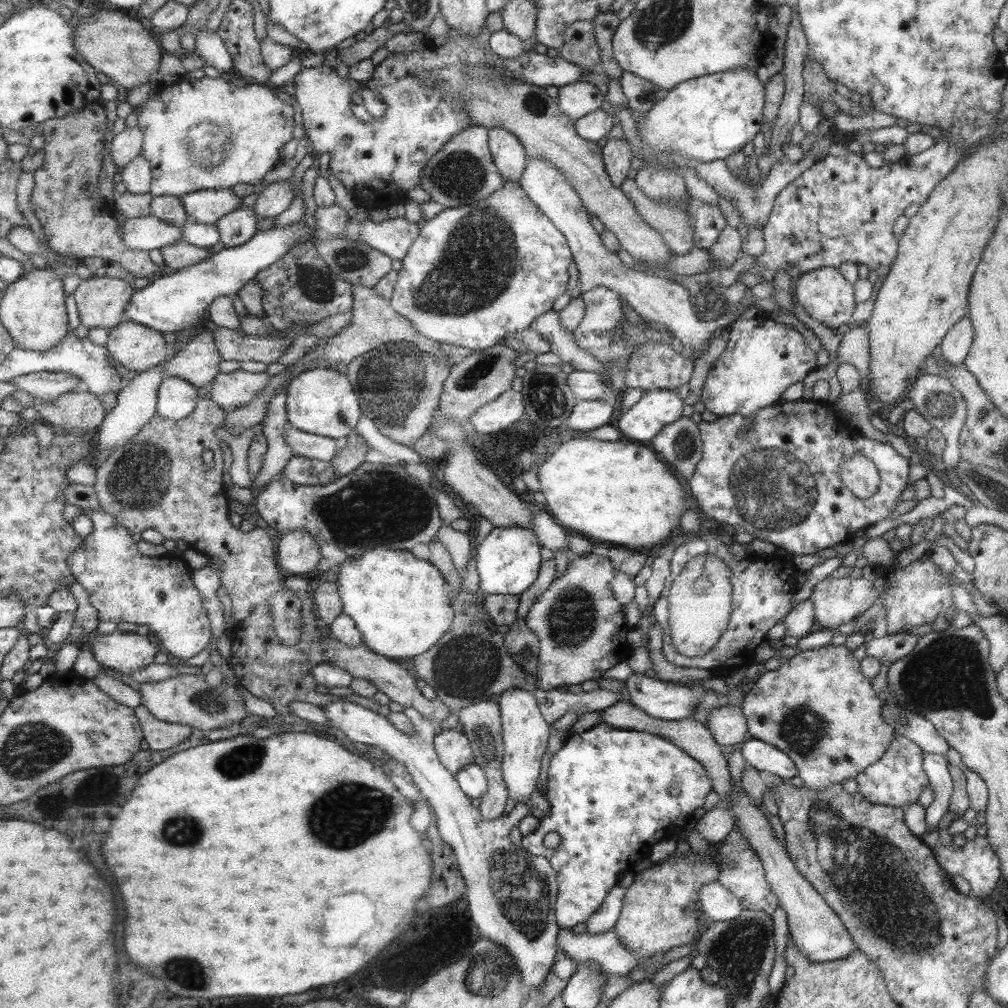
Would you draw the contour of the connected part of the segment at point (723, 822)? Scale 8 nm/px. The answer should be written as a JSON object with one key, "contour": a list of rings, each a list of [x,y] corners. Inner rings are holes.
{"contour":[[[712,807],[696,820],[695,831],[712,845],[720,844],[734,828],[735,820],[727,809]]]}

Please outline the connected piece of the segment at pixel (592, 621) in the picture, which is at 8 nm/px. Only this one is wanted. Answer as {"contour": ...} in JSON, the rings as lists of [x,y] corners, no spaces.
{"contour":[[[591,552],[585,556],[571,555],[563,574],[555,578],[547,590],[530,606],[524,622],[538,638],[538,663],[533,674],[537,689],[549,691],[562,685],[566,687],[581,685],[585,680],[600,678],[607,668],[629,658],[631,648],[627,644],[625,634],[631,628],[625,626],[623,612],[609,590],[613,570],[612,563],[603,556]]]}

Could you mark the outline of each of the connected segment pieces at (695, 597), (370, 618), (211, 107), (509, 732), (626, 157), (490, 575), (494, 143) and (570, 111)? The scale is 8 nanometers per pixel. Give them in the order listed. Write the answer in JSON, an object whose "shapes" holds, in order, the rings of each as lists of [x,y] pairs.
{"shapes":[[[[700,554],[690,558],[685,563],[683,570],[679,572],[679,576],[673,579],[669,594],[667,594],[667,621],[669,640],[677,654],[689,657],[703,656],[716,645],[726,631],[732,610],[731,586],[728,580],[731,574],[731,571],[719,558]]],[[[385,547],[365,551],[339,566],[336,583],[343,606],[341,613],[353,620],[361,633],[362,643],[371,652],[388,659],[411,658],[427,652],[444,636],[455,618],[455,612],[449,606],[450,598],[443,590],[445,582],[437,568],[433,568],[429,561],[413,558],[409,551],[393,551]]],[[[203,77],[181,81],[152,97],[139,108],[138,125],[145,133],[141,157],[152,163],[154,181],[151,194],[155,197],[182,197],[200,190],[229,188],[235,184],[257,184],[280,161],[283,144],[291,141],[293,110],[283,104],[263,85],[251,83],[239,87],[221,78]]],[[[513,688],[502,693],[496,702],[500,712],[504,753],[502,756],[502,775],[508,790],[509,798],[517,803],[527,802],[529,796],[535,792],[537,774],[541,756],[547,750],[547,734],[551,726],[545,722],[540,713],[536,697],[529,691]]],[[[624,139],[607,141],[602,147],[603,151],[603,167],[608,173],[611,181],[619,187],[620,184],[627,178],[629,167],[634,166],[633,154],[629,144]]],[[[493,527],[475,550],[475,565],[479,575],[479,591],[487,595],[519,596],[537,578],[539,544],[531,529],[525,527]]],[[[499,127],[487,130],[488,147],[493,161],[502,178],[518,182],[527,164],[523,144],[515,135]]],[[[585,81],[573,82],[557,90],[556,105],[561,114],[565,114],[574,123],[585,115],[600,110],[604,99],[603,94],[600,94],[594,85]]]]}

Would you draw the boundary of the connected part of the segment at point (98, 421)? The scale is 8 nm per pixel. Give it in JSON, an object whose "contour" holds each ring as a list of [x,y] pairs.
{"contour":[[[23,390],[13,393],[12,398],[22,408],[33,407],[49,425],[75,426],[81,434],[100,428],[108,414],[101,397],[89,391],[61,395],[54,402],[41,402]]]}

